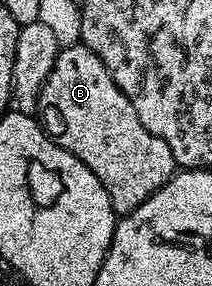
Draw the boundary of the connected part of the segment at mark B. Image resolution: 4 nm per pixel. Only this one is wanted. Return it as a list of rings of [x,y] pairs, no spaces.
[[[87,46],[59,49],[56,64],[38,97],[37,117],[53,142],[92,168],[96,180],[108,192],[115,215],[132,213],[176,173],[172,148],[140,124],[140,116],[136,116],[128,96],[120,92],[100,56]]]

